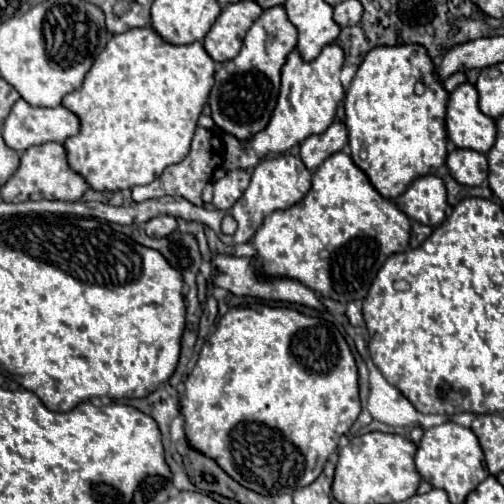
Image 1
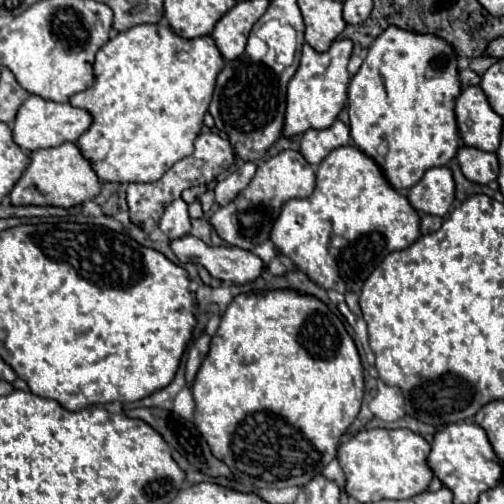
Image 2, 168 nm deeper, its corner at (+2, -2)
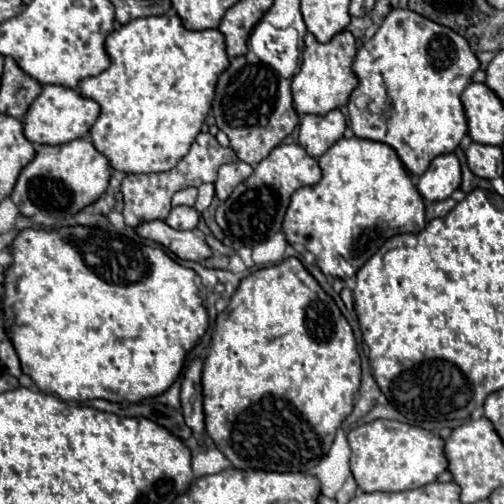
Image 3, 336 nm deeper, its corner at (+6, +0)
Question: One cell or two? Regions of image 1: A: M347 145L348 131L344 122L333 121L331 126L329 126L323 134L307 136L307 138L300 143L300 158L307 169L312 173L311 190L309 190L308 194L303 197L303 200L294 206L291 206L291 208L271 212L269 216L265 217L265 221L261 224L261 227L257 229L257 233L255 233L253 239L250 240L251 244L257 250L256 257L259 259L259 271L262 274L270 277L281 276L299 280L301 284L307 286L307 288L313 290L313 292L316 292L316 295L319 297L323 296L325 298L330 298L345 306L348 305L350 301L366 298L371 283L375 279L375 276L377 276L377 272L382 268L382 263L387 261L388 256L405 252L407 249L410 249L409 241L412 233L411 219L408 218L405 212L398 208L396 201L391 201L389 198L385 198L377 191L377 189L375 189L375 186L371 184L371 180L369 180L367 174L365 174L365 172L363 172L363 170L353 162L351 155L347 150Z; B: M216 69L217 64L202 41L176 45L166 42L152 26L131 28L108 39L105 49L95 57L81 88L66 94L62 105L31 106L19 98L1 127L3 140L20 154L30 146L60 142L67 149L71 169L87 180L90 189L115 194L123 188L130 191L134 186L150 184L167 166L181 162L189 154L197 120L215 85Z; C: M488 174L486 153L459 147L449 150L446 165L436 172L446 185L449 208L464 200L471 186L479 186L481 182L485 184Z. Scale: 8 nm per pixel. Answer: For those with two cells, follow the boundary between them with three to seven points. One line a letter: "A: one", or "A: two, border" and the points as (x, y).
A: two, border (346, 150), (341, 149), (332, 153), (314, 173)
B: two, border (62, 105), (78, 118), (80, 124), (78, 131), (71, 135), (64, 143)
C: two, border (447, 165), (449, 172), (468, 188)

